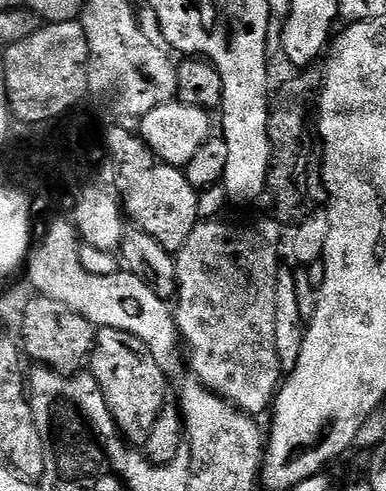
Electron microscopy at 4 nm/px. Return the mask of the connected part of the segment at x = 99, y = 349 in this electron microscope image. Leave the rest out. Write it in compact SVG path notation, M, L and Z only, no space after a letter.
M98 328L91 357L91 375L95 382L99 382L99 390L103 390L103 398L121 435L130 445L144 446L147 434L151 434L151 426L155 424L155 418L159 418L159 410L167 403L167 377L159 362L155 362L151 350L147 350L147 346L139 342L139 338L123 330Z

